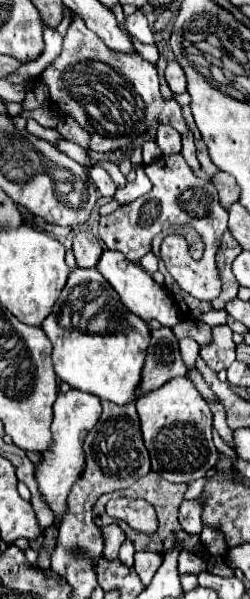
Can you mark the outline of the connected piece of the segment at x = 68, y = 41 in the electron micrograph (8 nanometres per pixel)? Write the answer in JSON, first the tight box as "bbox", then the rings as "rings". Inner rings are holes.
{"bbox":[41,19,199,167],"rings":[[[75,19],[63,39],[61,55],[41,73],[41,79],[49,83],[51,101],[61,115],[71,115],[79,125],[89,131],[89,149],[97,153],[115,151],[135,143],[147,129],[157,125],[171,125],[183,137],[183,157],[189,167],[199,167],[195,157],[193,133],[183,121],[177,101],[163,99],[159,93],[159,77],[155,65],[141,59],[139,53],[123,55],[105,47],[105,43],[83,23]]]}

